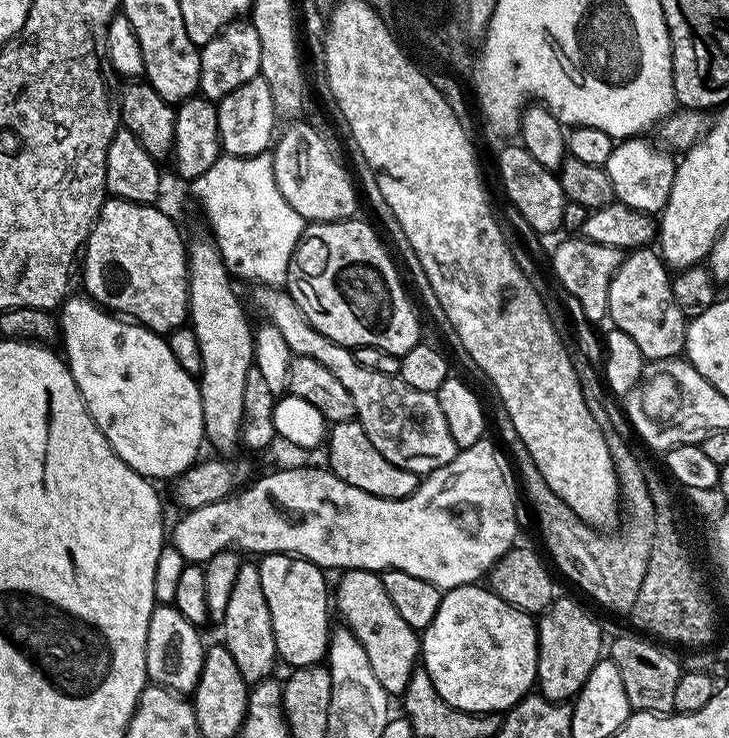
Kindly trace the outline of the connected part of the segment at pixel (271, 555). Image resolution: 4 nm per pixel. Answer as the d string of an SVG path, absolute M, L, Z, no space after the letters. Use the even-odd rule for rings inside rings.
M269 552L259 565L262 594L266 594L266 606L270 606L270 622L274 626L277 657L292 668L321 663L328 654L330 635L330 584L328 588L325 569L286 552Z

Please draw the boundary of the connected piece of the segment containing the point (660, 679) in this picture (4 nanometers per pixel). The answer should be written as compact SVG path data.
M640 634L632 635L636 636L618 637L613 642L610 652L610 659L614 666L618 666L618 675L622 678L626 698L637 712L671 713L674 709L674 693L678 687L682 665L670 653L663 652L655 639L645 638Z

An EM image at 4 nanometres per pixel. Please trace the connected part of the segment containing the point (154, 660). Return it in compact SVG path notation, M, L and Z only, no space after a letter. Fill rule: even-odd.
M160 604L152 609L150 626L146 630L146 670L153 684L160 684L172 692L191 694L196 691L202 662L204 661L205 641L200 641L201 629L186 622L182 614L172 604Z

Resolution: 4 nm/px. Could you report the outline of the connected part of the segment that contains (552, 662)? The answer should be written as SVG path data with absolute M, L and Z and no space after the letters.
M562 596L553 599L536 625L536 684L539 695L557 702L568 702L575 698L586 678L590 678L590 670L594 670L596 663L602 659L600 647L603 644L604 636L600 633L599 622L578 601Z

